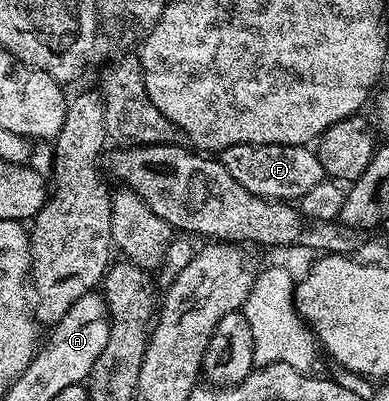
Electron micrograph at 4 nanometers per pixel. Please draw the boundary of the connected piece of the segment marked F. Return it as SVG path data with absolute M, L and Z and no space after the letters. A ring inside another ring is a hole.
M240 144L227 146L219 153L221 165L251 194L264 200L297 202L307 190L319 186L327 177L316 151L303 144Z

